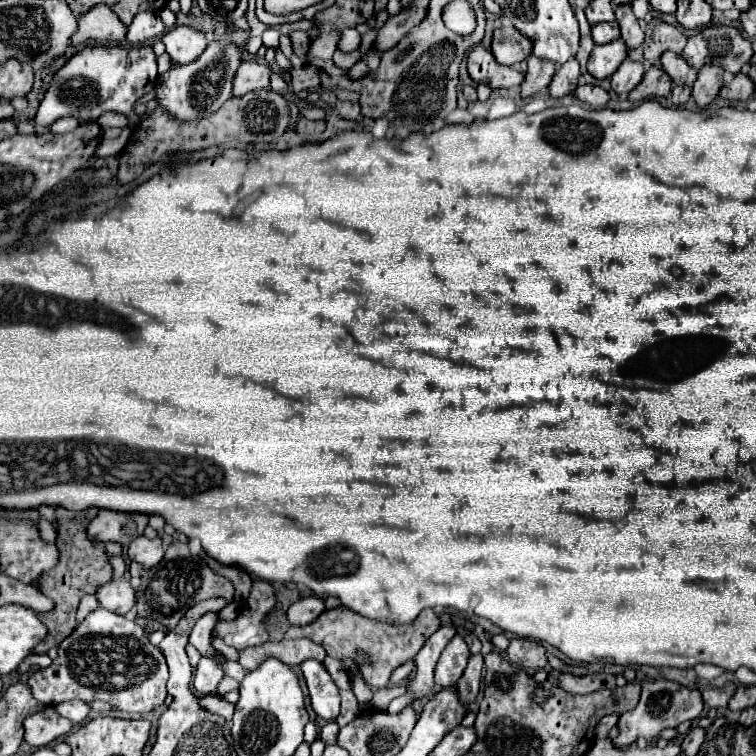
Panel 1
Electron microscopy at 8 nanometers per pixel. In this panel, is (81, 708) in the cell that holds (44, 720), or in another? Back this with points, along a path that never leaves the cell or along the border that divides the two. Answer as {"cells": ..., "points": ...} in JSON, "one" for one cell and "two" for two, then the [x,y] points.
{"cells":"two","points":[[58,707],[58,711],[63,717],[68,718],[68,720],[71,720],[73,723],[77,725]]}

